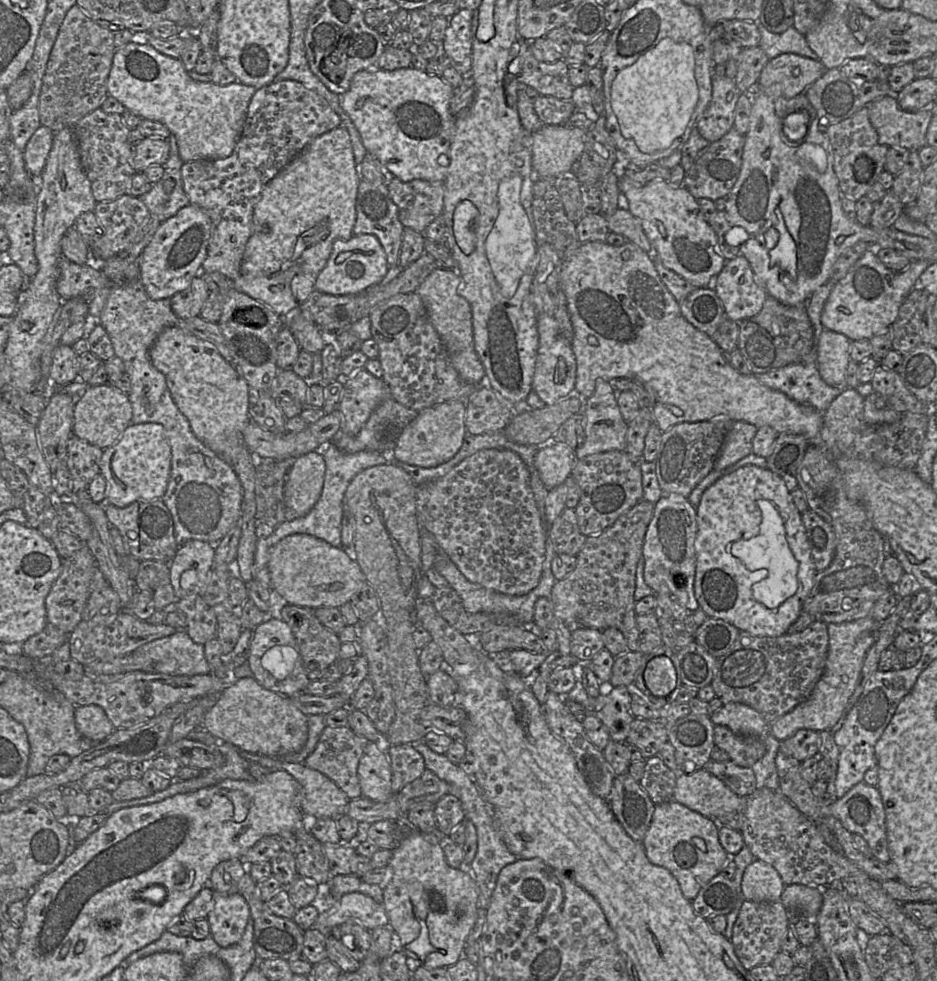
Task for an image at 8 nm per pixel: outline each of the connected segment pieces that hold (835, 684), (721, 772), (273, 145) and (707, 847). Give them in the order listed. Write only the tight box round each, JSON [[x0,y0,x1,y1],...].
[[770,616,880,741],[703,759,757,796],[183,80,341,280],[643,799,732,901]]

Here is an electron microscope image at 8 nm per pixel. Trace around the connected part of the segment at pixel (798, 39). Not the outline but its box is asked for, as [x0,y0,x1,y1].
[758,21,820,61]

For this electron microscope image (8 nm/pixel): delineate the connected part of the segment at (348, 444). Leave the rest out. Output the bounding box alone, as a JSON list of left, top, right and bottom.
[332,398,418,453]

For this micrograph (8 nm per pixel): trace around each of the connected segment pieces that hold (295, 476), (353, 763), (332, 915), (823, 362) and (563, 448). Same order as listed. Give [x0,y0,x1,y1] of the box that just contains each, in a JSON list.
[[284,450,325,520],[304,726,369,800],[311,892,389,935],[817,329,851,389],[534,441,576,490]]

